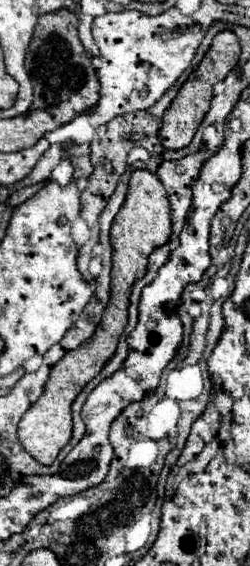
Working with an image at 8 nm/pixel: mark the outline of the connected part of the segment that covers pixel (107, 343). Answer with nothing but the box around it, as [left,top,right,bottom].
[18,171,172,465]

